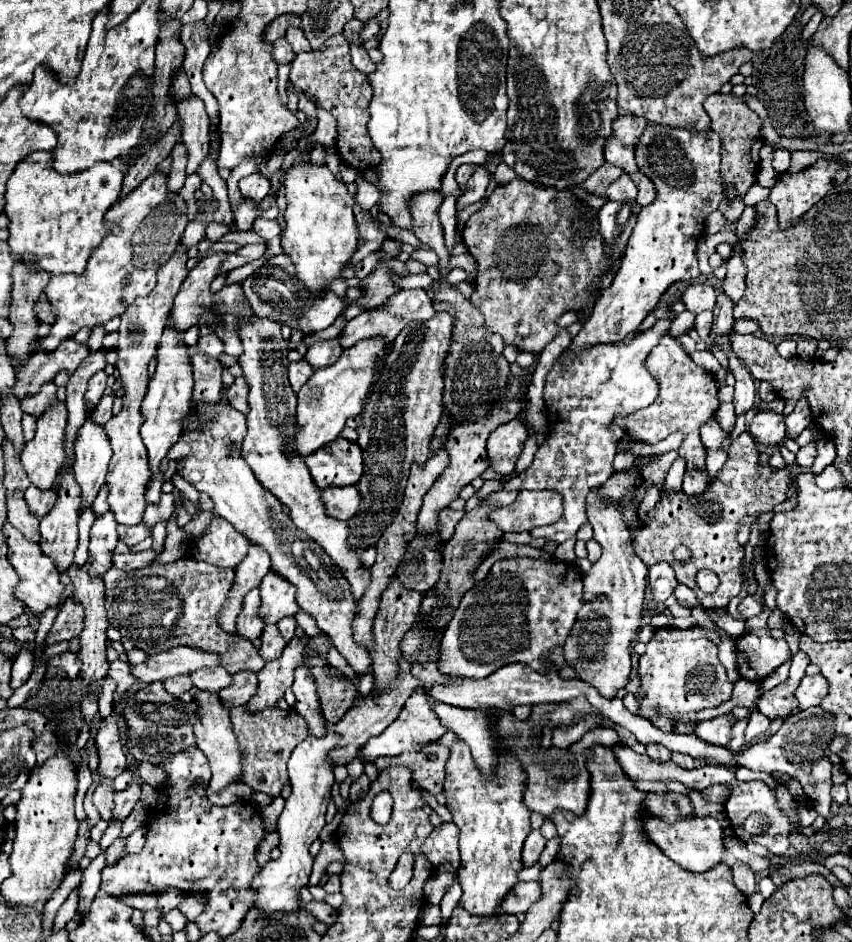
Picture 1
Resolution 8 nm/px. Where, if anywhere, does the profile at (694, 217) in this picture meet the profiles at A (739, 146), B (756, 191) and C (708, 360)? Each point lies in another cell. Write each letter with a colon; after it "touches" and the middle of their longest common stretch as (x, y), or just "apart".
A: touches (720, 155)
B: apart
C: apart

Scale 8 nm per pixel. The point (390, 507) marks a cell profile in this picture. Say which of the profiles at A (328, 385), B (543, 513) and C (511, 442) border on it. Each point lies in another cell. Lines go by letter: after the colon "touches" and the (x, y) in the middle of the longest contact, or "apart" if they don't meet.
A: touches (367, 397)
B: apart
C: apart

